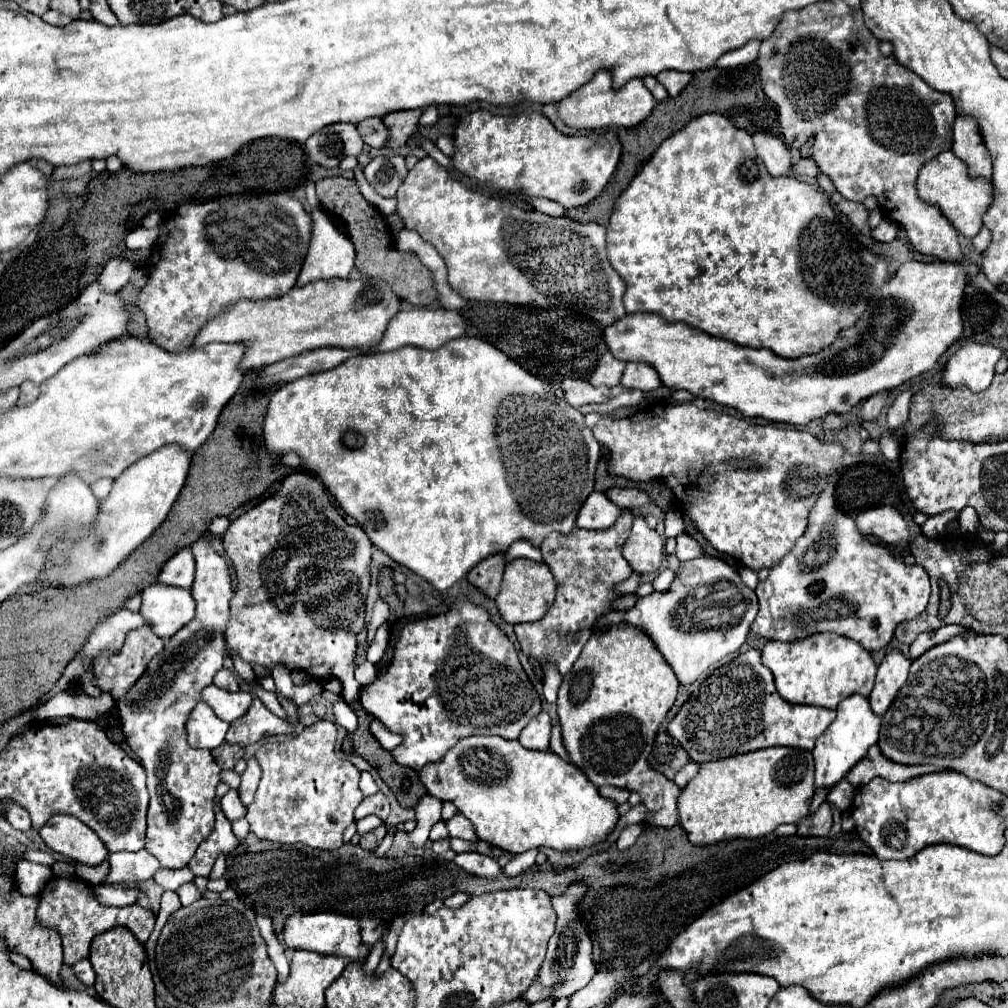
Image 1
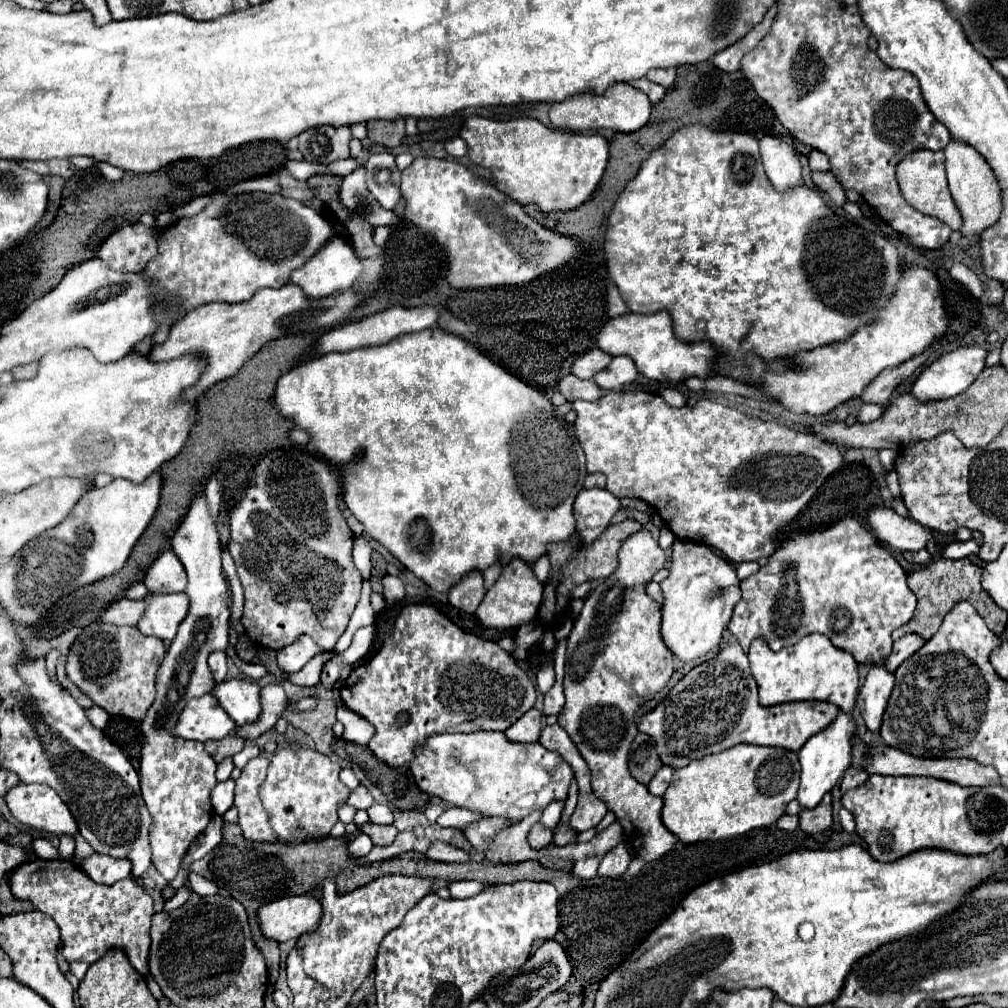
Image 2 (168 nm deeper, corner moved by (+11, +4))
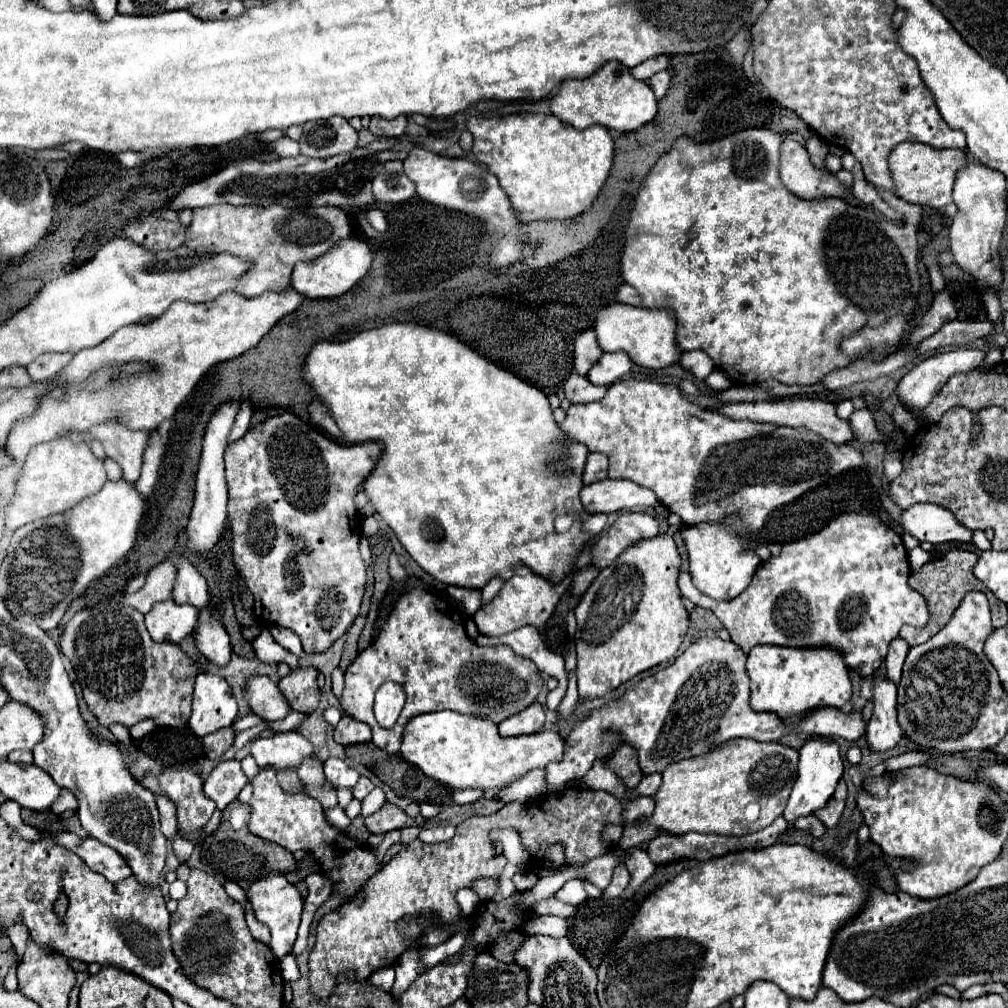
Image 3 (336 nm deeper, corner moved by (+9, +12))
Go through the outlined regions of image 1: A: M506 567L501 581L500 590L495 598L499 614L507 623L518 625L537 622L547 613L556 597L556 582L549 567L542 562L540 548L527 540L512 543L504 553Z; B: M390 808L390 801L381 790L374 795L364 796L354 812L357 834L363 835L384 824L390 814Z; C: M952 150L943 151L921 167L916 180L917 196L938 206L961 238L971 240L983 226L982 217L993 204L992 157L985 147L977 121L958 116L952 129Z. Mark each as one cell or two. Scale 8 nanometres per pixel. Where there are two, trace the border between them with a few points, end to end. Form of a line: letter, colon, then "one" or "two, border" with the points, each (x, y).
A: two, border (541, 562), (527, 557), (520, 557), (506, 563)
B: two, border (355, 821), (368, 814), (373, 814), (384, 822)
C: two, border (952, 150), (964, 164), (970, 177), (978, 177), (991, 182)

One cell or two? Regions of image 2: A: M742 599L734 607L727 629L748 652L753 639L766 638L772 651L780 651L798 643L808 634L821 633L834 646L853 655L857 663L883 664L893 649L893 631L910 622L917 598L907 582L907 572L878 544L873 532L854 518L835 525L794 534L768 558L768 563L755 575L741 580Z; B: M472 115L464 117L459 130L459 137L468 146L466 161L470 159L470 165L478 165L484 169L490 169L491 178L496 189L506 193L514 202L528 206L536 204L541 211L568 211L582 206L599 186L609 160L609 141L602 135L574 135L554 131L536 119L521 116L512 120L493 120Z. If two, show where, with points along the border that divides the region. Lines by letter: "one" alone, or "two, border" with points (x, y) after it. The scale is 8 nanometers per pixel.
A: one
B: one

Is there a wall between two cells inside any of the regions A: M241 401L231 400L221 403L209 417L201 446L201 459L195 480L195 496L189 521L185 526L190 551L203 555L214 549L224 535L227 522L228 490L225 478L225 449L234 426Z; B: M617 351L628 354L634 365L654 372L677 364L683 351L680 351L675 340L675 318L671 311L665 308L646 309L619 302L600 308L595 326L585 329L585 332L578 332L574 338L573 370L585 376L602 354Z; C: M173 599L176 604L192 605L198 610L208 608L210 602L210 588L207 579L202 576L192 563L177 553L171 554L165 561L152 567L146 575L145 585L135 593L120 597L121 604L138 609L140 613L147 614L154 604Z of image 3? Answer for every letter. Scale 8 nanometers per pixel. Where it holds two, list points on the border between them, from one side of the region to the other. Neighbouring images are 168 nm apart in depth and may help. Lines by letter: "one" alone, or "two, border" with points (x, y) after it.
A: one
B: two, border (594, 327), (597, 344), (605, 351)
C: two, border (170, 557), (176, 568), (176, 575), (172, 586), (173, 598)

